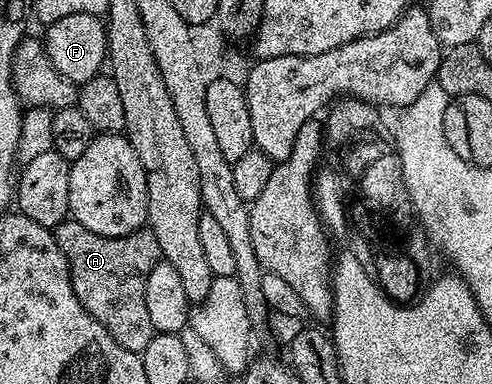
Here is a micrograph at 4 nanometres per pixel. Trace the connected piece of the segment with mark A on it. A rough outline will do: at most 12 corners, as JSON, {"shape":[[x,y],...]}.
{"shape":[[73,219],[52,232],[80,307],[120,347],[155,334],[144,287],[154,232],[123,237]]}

